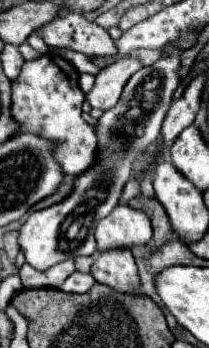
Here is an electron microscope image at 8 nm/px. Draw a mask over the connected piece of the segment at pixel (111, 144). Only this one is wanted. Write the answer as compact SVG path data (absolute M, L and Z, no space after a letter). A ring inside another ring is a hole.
M168 43L156 63L142 67L132 79L128 79L120 101L110 111L102 113L96 123L98 159L94 159L94 167L74 179L72 193L64 201L30 213L20 227L20 247L26 253L26 263L36 271L46 271L64 259L92 255L96 251L94 227L120 203L122 189L132 175L138 155L158 141L162 119L166 117L176 87L180 85L182 51L184 49L178 43Z

